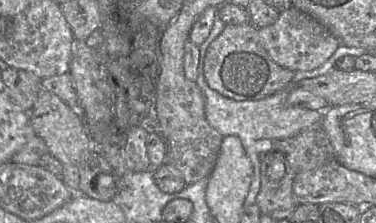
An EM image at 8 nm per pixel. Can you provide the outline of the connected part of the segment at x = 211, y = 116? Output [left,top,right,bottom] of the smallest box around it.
[195,16,324,206]

